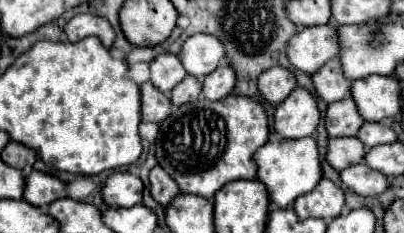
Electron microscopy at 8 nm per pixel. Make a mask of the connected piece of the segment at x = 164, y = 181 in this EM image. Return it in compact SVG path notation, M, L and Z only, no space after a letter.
M155 167L149 175L151 179L151 195L161 203L169 205L179 195L179 185L163 171L163 167Z

